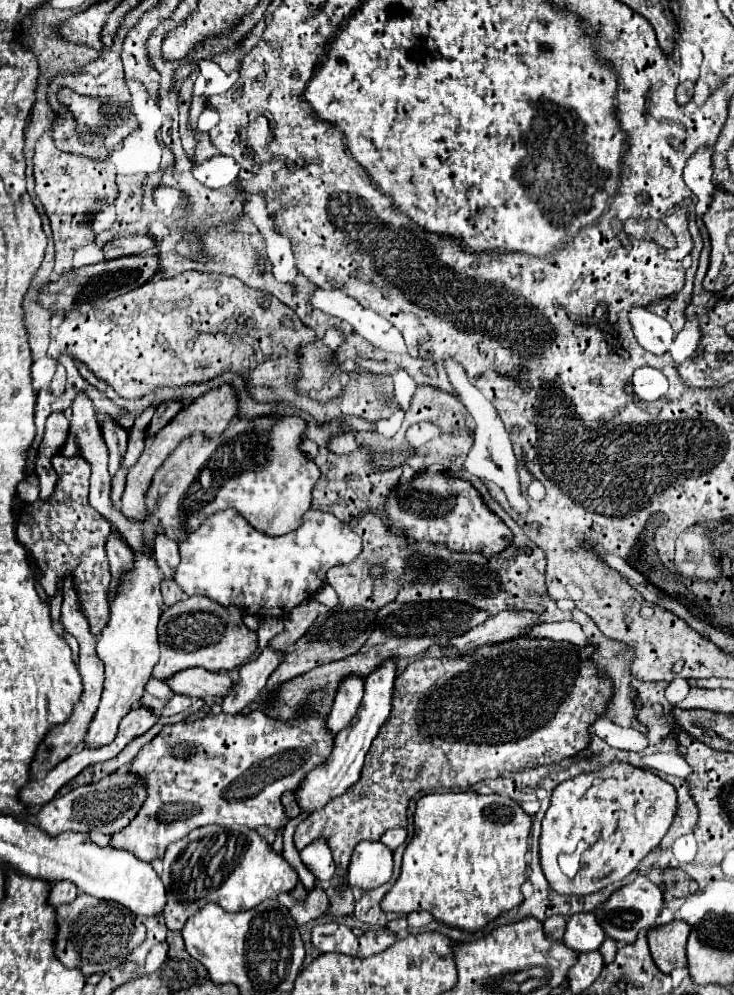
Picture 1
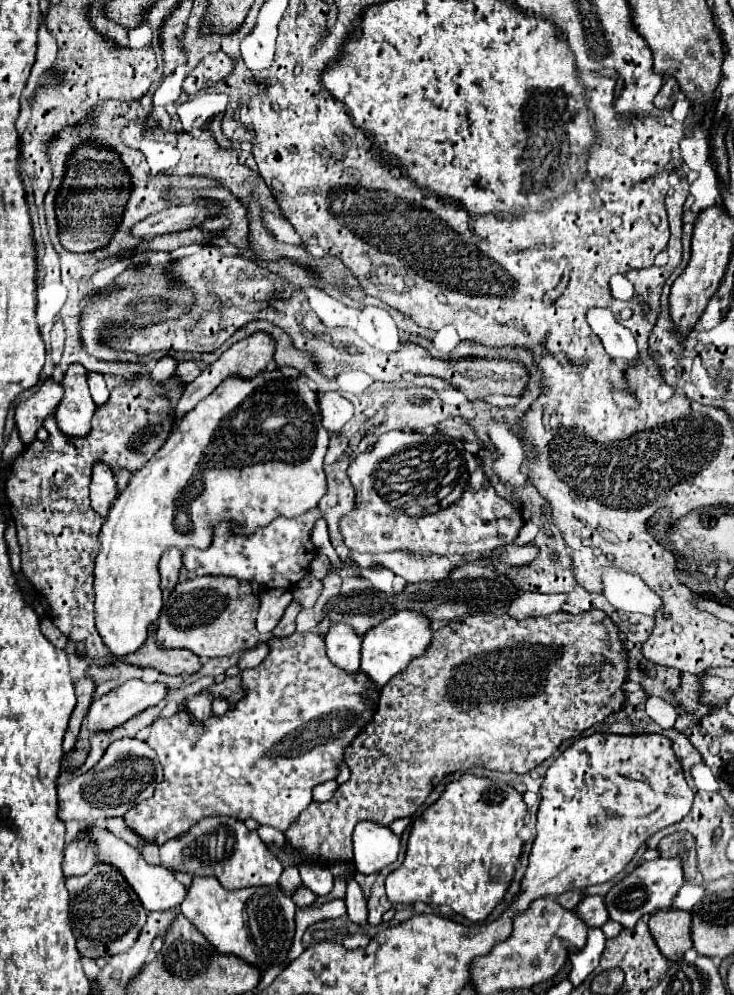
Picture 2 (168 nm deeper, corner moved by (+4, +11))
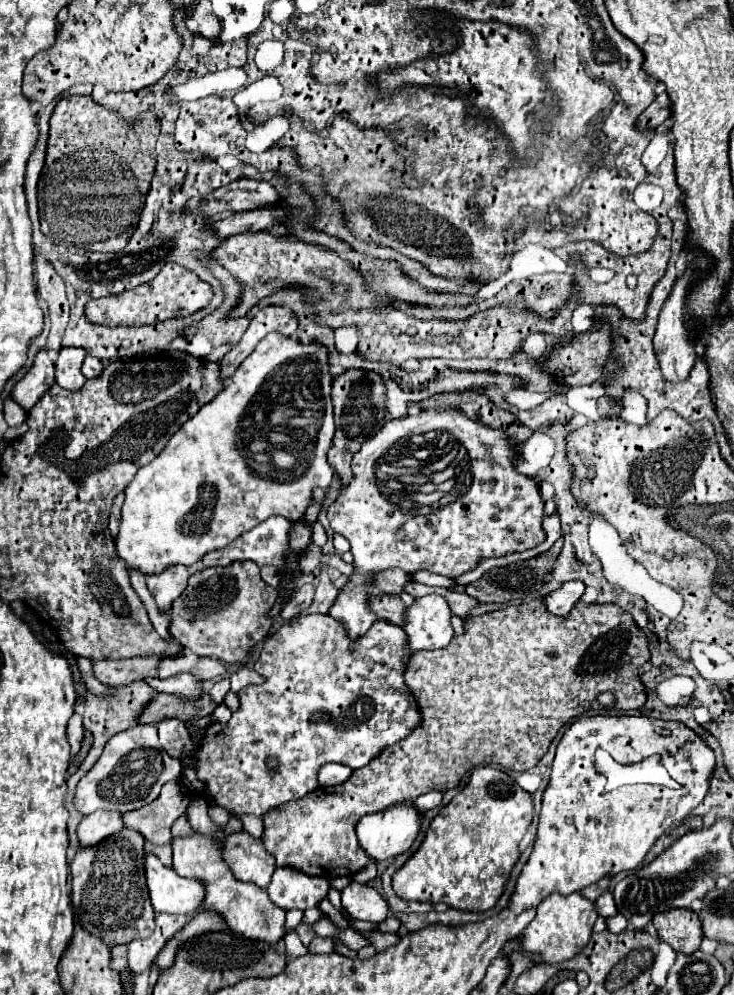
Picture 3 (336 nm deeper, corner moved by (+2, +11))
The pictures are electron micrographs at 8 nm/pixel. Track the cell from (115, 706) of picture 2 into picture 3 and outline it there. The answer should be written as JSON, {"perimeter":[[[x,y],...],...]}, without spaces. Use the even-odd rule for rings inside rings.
{"perimeter":[[[177,674],[167,680],[145,678],[145,684],[149,684],[151,688],[163,694],[177,694],[177,696],[187,696],[187,698],[197,698],[201,694],[201,684],[191,674]]]}

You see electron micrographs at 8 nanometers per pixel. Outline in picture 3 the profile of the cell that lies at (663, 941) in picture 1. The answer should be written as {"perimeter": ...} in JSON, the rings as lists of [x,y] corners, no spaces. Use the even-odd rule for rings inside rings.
{"perimeter":[[[673,908],[653,918],[653,926],[661,940],[665,940],[675,952],[691,954],[703,940],[701,920],[689,908]]]}

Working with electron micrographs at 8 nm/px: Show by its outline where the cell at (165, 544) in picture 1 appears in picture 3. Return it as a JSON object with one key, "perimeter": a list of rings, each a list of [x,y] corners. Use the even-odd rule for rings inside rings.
{"perimeter":[[[177,564],[177,566],[165,568],[153,580],[147,580],[147,588],[155,596],[157,606],[163,612],[167,612],[171,608],[173,600],[181,596],[181,592],[187,586],[187,578],[189,578],[189,570],[181,564]]]}

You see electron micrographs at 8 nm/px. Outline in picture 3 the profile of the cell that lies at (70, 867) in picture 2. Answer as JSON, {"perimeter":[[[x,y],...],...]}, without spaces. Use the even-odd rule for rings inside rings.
{"perimeter":[[[93,812],[89,816],[85,816],[77,828],[77,840],[79,840],[79,848],[89,848],[95,846],[99,842],[103,842],[105,838],[113,836],[115,832],[121,830],[121,814],[117,812]]]}

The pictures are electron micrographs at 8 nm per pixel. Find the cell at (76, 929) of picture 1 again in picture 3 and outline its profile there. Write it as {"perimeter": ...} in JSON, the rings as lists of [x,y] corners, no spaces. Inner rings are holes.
{"perimeter":[[[123,828],[93,848],[81,848],[71,862],[71,904],[77,920],[85,932],[99,936],[109,948],[147,938],[155,928],[145,888],[143,844],[137,832]]]}

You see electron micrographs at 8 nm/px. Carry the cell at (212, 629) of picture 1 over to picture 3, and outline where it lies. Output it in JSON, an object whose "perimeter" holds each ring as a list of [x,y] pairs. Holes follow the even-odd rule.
{"perimeter":[[[249,560],[231,566],[205,568],[189,578],[189,586],[173,602],[169,634],[197,656],[217,658],[227,664],[243,664],[247,652],[267,638],[271,620],[265,614],[275,600],[277,590],[261,580],[259,566]]]}

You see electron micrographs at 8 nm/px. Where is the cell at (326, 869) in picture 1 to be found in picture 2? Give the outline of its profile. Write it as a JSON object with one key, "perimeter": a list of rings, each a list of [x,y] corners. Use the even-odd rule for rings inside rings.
{"perimeter":[[[259,826],[259,828],[257,828],[257,834],[261,836],[261,840],[263,840],[265,844],[287,846],[287,842],[285,842],[285,836],[283,836],[279,830],[275,830],[275,828],[269,828],[269,826]]]}

